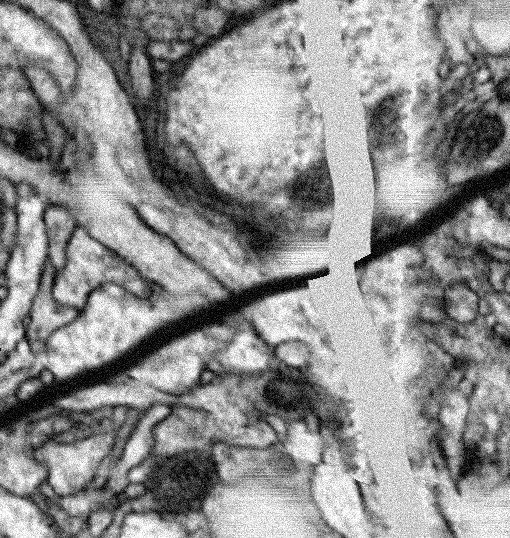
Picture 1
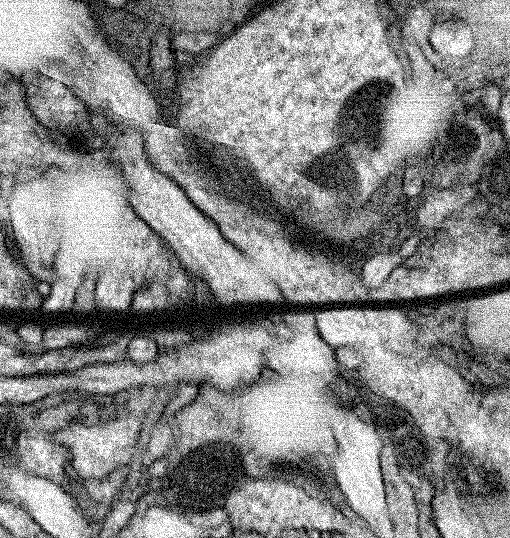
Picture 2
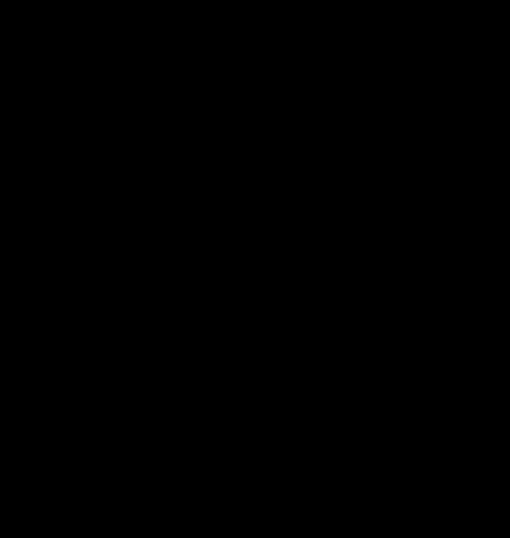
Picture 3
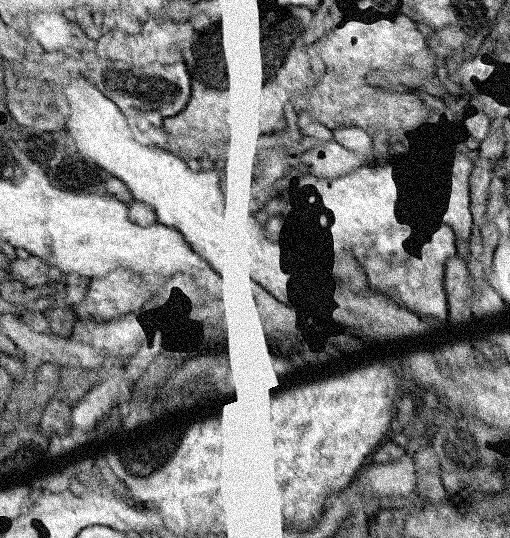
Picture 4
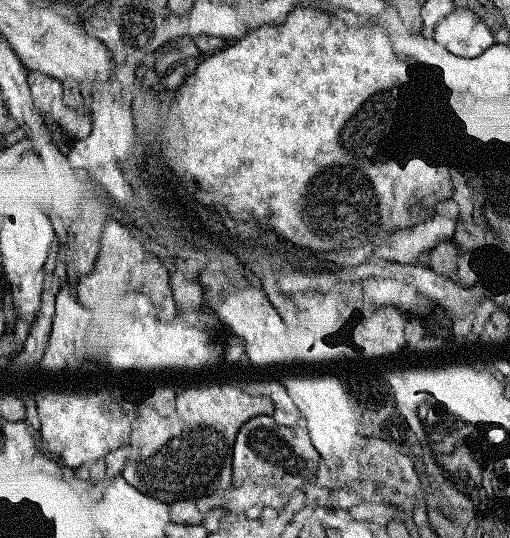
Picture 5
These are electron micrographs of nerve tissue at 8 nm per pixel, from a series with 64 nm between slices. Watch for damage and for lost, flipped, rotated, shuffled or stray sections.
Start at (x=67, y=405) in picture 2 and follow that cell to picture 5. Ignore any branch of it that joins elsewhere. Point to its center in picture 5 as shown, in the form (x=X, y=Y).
(x=12, y=409)

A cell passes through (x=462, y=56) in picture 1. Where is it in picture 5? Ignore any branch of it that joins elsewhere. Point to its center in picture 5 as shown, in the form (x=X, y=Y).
(x=440, y=4)

